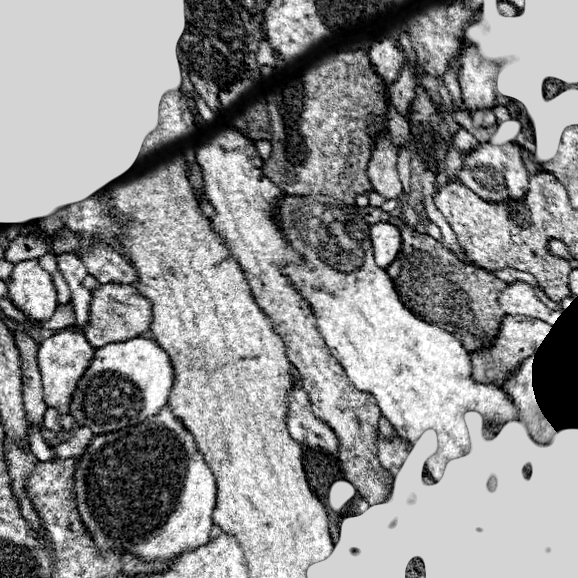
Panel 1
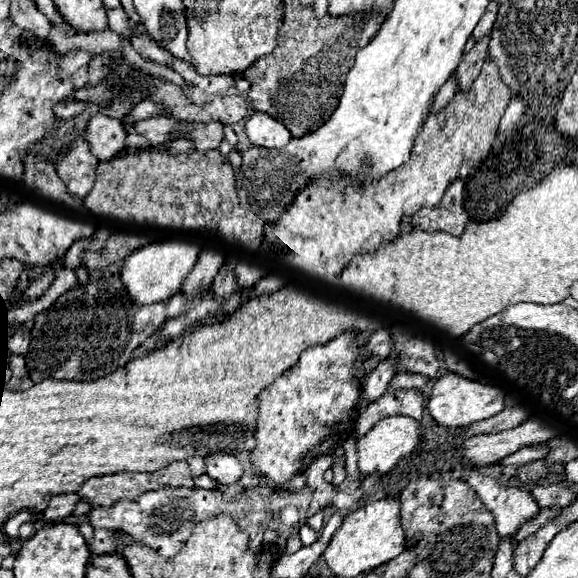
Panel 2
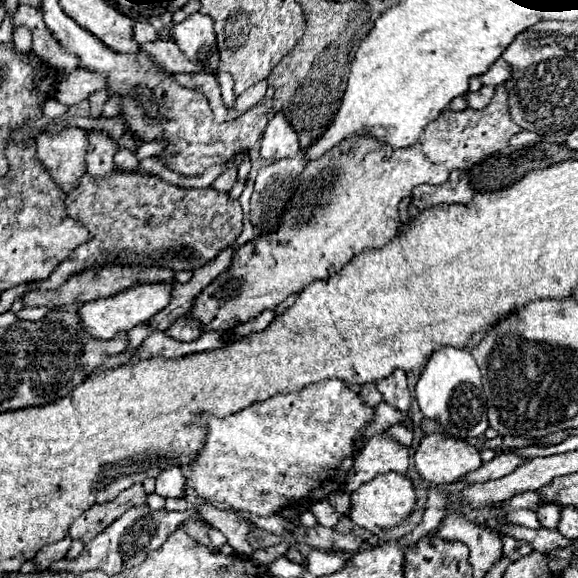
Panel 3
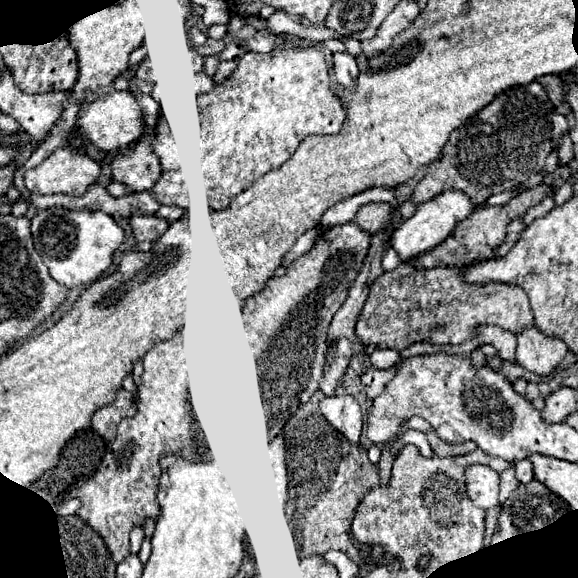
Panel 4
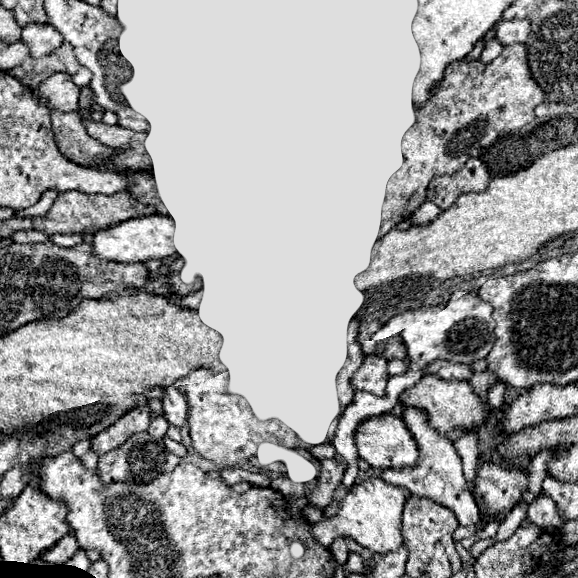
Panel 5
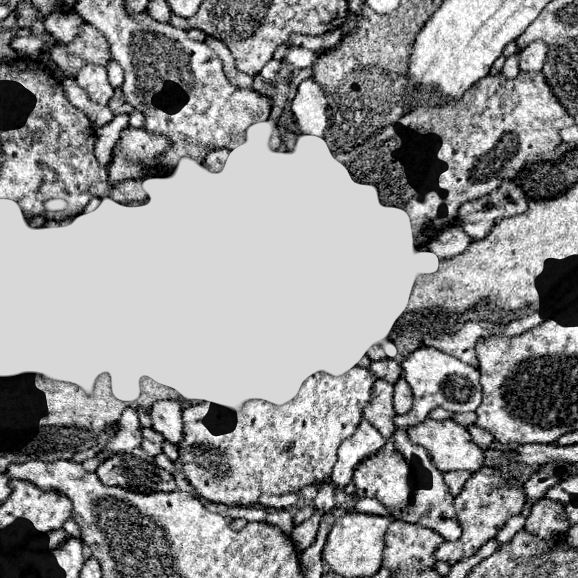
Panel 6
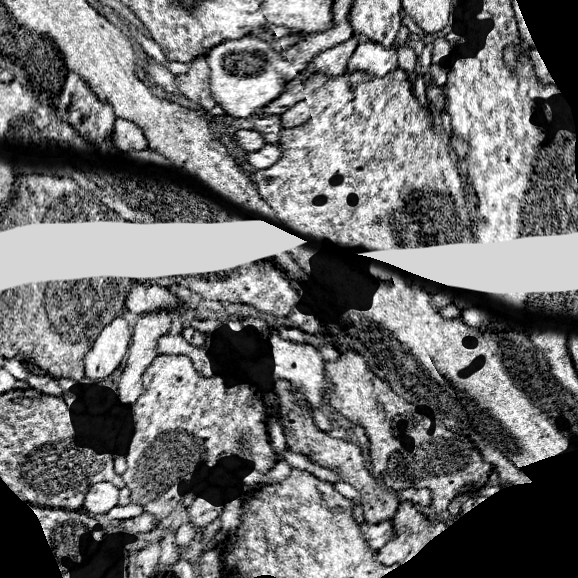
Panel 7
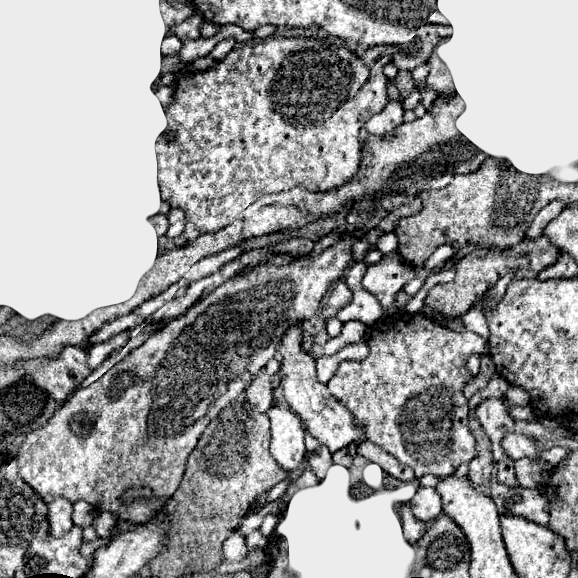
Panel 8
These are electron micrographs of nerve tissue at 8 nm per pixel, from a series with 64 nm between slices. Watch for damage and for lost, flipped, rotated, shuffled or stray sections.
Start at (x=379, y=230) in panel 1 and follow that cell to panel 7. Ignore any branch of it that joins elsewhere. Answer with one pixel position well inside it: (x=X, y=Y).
(x=108, y=351)

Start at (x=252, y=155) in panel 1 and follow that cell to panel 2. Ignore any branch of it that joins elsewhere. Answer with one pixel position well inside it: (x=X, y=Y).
(x=326, y=225)

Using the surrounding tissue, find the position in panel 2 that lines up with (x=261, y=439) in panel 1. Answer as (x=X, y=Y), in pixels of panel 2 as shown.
(x=471, y=265)

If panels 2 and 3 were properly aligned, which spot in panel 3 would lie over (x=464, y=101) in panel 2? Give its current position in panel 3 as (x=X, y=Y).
(x=467, y=122)

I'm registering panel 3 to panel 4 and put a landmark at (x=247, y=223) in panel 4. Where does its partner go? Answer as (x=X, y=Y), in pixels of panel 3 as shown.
(x=317, y=354)

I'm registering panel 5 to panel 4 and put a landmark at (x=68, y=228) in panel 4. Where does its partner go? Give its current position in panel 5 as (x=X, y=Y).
(x=451, y=344)

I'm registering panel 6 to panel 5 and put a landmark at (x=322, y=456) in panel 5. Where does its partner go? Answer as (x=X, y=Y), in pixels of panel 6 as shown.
(x=313, y=489)

